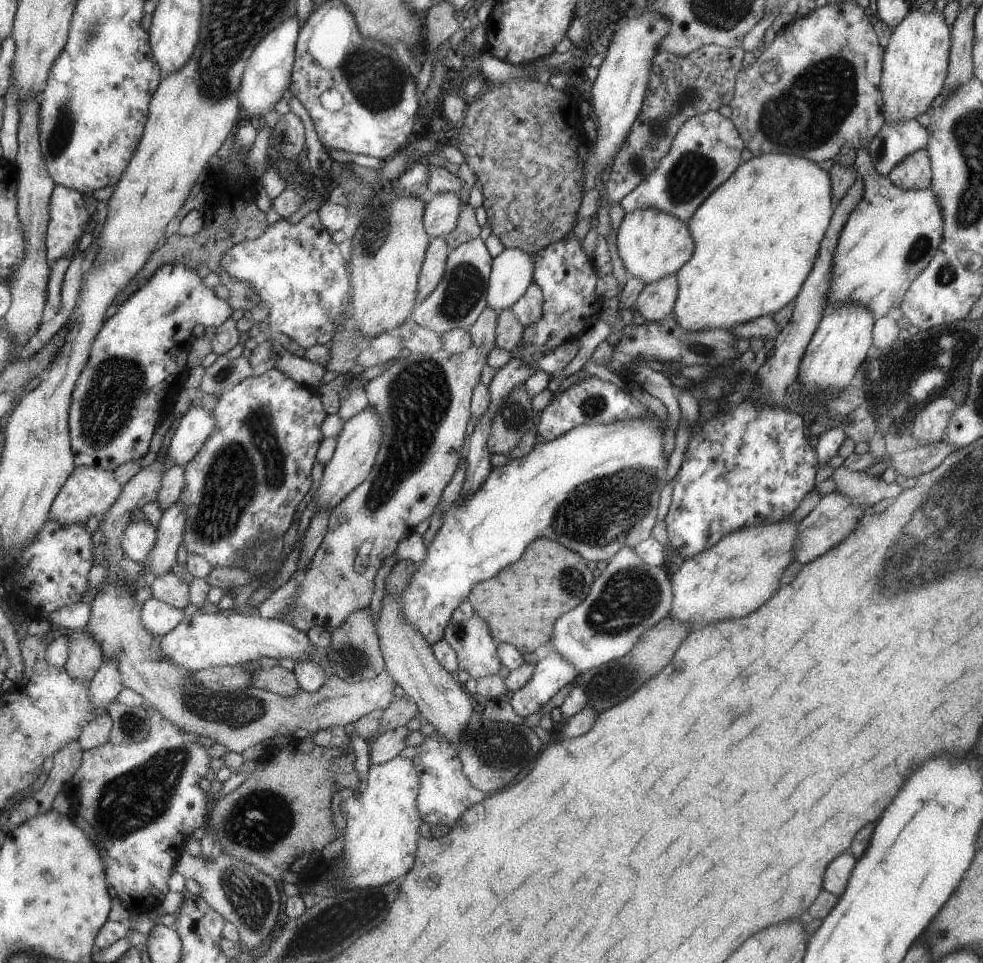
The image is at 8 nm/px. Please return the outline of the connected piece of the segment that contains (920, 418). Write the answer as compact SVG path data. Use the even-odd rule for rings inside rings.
M941 396L931 400L913 420L912 436L917 442L917 447L931 442L937 442L943 438L943 430L950 422L951 413L956 409L953 400Z

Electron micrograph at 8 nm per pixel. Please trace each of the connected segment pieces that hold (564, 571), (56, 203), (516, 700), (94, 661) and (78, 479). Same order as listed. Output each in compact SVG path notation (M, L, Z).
M537 538L513 564L503 567L495 577L474 585L467 601L490 627L495 643L509 643L523 655L554 636L554 622L583 601L592 584L593 574L582 555L551 539Z
M56 184L51 196L51 221L47 231L47 258L52 267L60 258L73 259L89 224L85 198L78 190Z
M549 648L547 655L534 664L527 684L511 694L509 704L513 712L523 719L537 712L561 686L569 684L577 675L577 670L569 662Z
M84 630L74 631L69 641L69 654L65 663L67 672L81 680L83 684L90 683L102 669L103 648L93 636L87 636Z
M76 466L71 478L63 486L59 496L55 499L50 512L51 520L59 520L67 526L83 522L86 524L89 518L93 516L104 517L121 498L121 493L126 489L126 484L121 485L115 478L115 470L103 470L99 466Z

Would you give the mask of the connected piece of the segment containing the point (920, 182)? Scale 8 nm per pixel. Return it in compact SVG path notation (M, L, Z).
M917 150L905 156L899 164L893 166L887 177L895 186L903 190L926 189L933 180L929 151Z

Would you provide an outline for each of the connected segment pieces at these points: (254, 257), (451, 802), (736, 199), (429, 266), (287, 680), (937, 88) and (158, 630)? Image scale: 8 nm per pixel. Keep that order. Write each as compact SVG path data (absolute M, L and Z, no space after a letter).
M317 210L308 212L296 224L288 224L286 220L281 218L271 223L259 238L245 240L245 242L231 246L223 254L219 266L231 278L235 278L239 282L247 282L248 286L255 290L260 301L267 305L269 311L264 323L264 328L267 331L285 334L305 350L314 344L328 344L334 337L335 330L341 324L343 314L349 312L348 270L343 268L345 262L341 258L341 252L339 252L337 244L333 244L331 234L322 225Z
M437 732L434 736L425 737L423 742L416 747L417 752L410 760L420 775L418 800L416 801L419 814L422 815L423 822L427 822L431 827L442 825L453 828L467 809L477 805L488 794L480 791L467 780L461 770L455 747L451 746L446 739L441 738Z
M765 153L739 165L701 205L687 224L694 240L693 256L675 273L677 298L672 316L682 330L729 330L753 318L770 316L795 298L809 276L827 220L831 216L831 184L827 171L801 156Z
M447 234L430 239L427 245L425 260L422 262L421 272L418 274L418 292L415 305L429 296L445 272L446 258L449 246L446 242Z
M282 667L261 668L249 675L249 685L281 696L295 696L300 691L293 671Z
M911 7L907 16L894 26L882 57L882 101L886 122L920 120L921 112L942 92L950 64L951 33L939 12L921 12Z
M155 598L145 600L140 612L143 626L157 636L167 634L183 620L182 610L171 608Z

